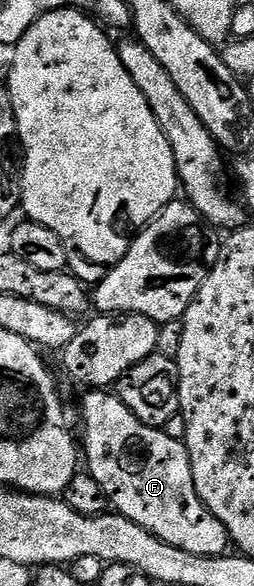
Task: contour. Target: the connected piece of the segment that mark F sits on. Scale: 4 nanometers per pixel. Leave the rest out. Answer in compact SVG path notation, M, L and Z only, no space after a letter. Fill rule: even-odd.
M87 391L82 394L83 397L83 437L81 433L81 453L85 458L86 472L91 474L93 479L97 479L97 483L101 483L101 491L105 491L110 508L114 512L120 513L123 517L127 517L133 523L137 523L141 527L145 527L145 531L149 531L157 539L161 539L165 543L169 543L173 547L181 547L181 551L189 551L193 555L201 555L202 557L222 557L228 552L229 538L223 524L216 519L205 507L205 503L201 503L201 499L197 495L197 487L193 483L193 471L191 470L191 460L187 454L187 446L184 442L177 439L169 439L169 435L164 433L162 428L146 425L141 423L141 419L137 419L137 415L133 415L133 411L129 411L129 407L125 407L125 403L114 392L111 391Z

